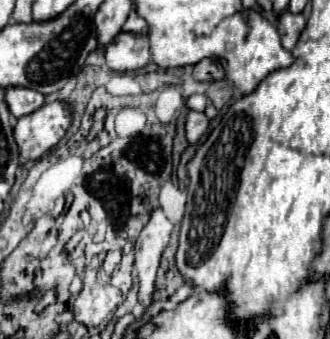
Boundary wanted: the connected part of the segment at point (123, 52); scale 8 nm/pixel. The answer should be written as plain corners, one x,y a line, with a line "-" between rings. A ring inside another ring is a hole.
120,32
114,42
106,46
106,64
114,72
132,72
140,70
150,62
150,44
148,34
138,32

